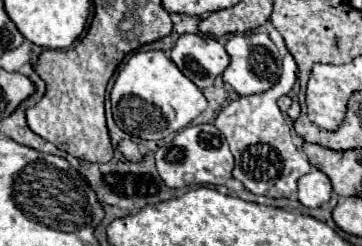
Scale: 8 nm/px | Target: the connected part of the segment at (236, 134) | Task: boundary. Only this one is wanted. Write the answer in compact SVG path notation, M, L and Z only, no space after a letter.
M286 51L282 77L272 89L258 93L258 95L238 97L238 99L230 101L216 117L214 125L226 137L230 151L236 159L236 167L234 167L232 175L254 195L268 195L274 199L290 197L290 193L294 193L298 189L298 179L312 169L306 155L302 151L298 151L296 145L292 143L290 127L286 125L286 119L276 105L276 99L280 95L288 95L290 89L294 87L296 69L298 69L298 65L296 65L292 53Z

